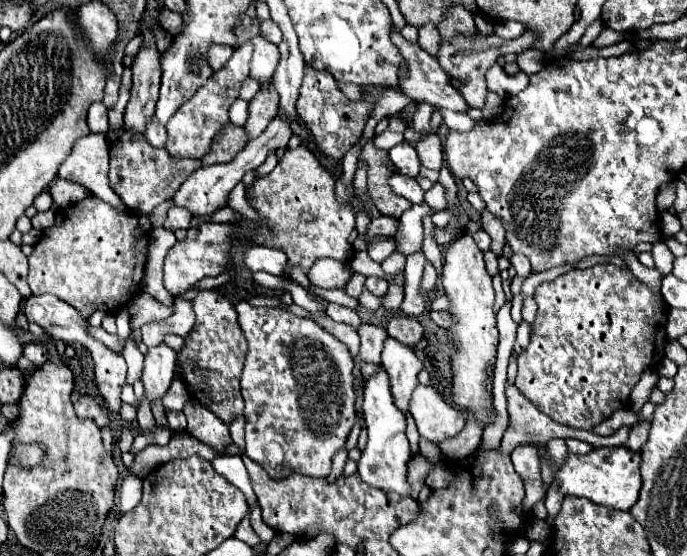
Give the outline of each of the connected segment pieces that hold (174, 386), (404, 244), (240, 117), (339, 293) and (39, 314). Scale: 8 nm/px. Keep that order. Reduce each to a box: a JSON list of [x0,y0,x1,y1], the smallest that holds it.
[[162,379,190,411],[396,202,432,256],[230,100,248,126],[310,285,359,310],[24,294,116,356]]

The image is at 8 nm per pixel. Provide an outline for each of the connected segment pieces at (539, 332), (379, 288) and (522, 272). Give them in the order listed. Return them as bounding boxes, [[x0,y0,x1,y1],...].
[[516,264,668,430],[366,276,388,296],[510,254,532,278]]

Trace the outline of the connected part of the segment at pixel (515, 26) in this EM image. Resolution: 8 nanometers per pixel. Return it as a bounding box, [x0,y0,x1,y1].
[494,21,524,40]

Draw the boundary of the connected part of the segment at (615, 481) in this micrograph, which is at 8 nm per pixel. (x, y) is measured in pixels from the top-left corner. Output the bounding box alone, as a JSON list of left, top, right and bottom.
[534,444,642,510]

